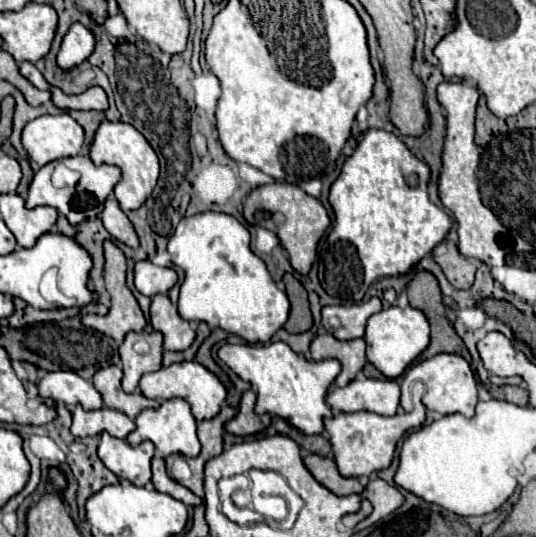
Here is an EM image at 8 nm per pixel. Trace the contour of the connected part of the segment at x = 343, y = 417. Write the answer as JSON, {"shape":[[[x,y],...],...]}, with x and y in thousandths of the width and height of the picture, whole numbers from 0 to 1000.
{"shape":[[[785,750],[774,754],[767,769],[741,769],[733,777],[715,777],[688,765],[666,769],[629,769],[618,780],[606,780],[606,803],[614,806],[614,821],[625,847],[625,866],[640,888],[688,888],[696,877],[722,873],[741,821],[756,810],[756,803],[771,795],[785,795],[793,784],[793,758]]]}

